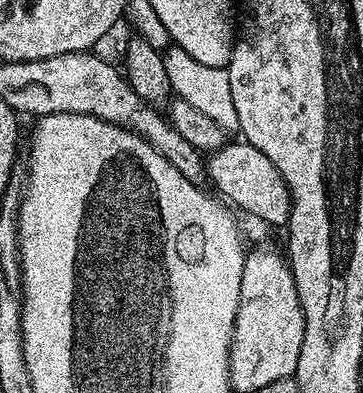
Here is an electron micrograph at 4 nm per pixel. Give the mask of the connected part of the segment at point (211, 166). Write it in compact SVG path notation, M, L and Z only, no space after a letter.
M246 141L238 142L224 142L218 150L206 156L206 178L209 183L211 179L212 185L220 191L218 194L228 204L236 203L245 214L252 215L253 218L260 219L271 227L286 228L287 218L291 216L291 194L281 173L277 173L273 161L269 161L269 157L261 153L261 149Z

